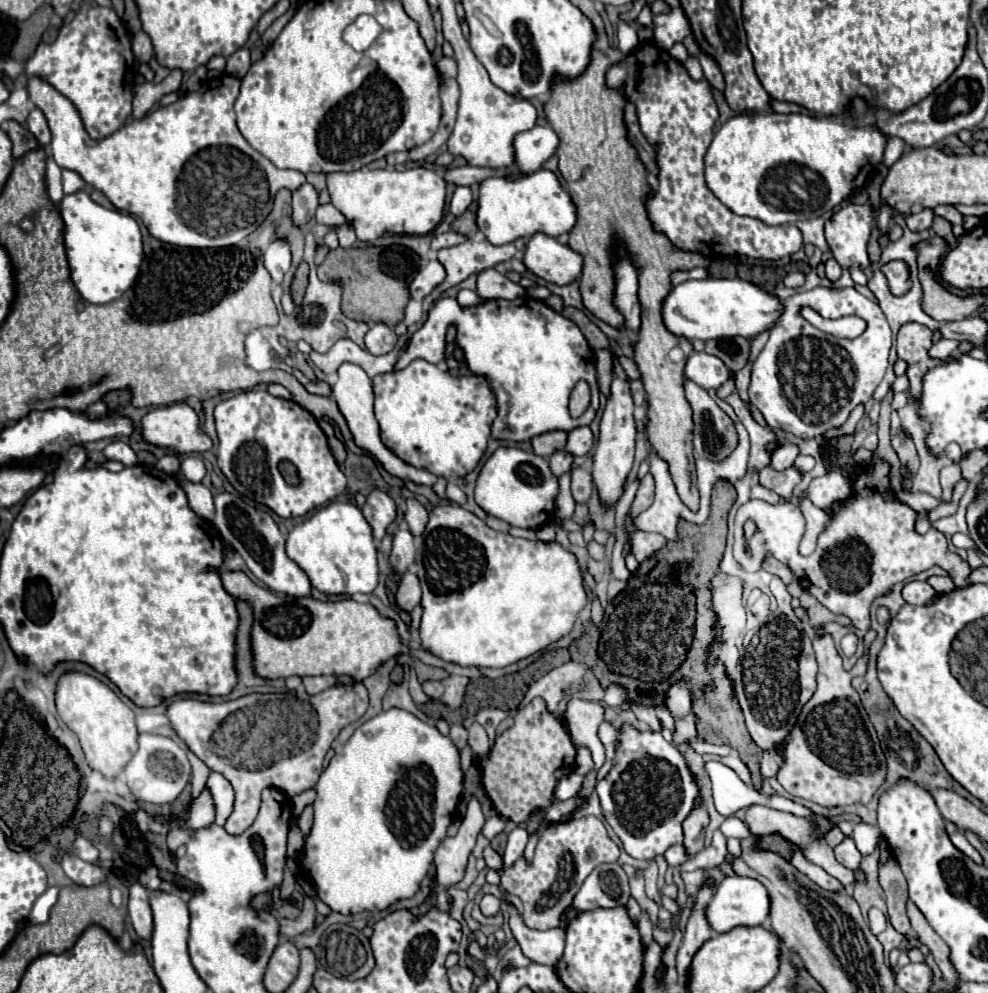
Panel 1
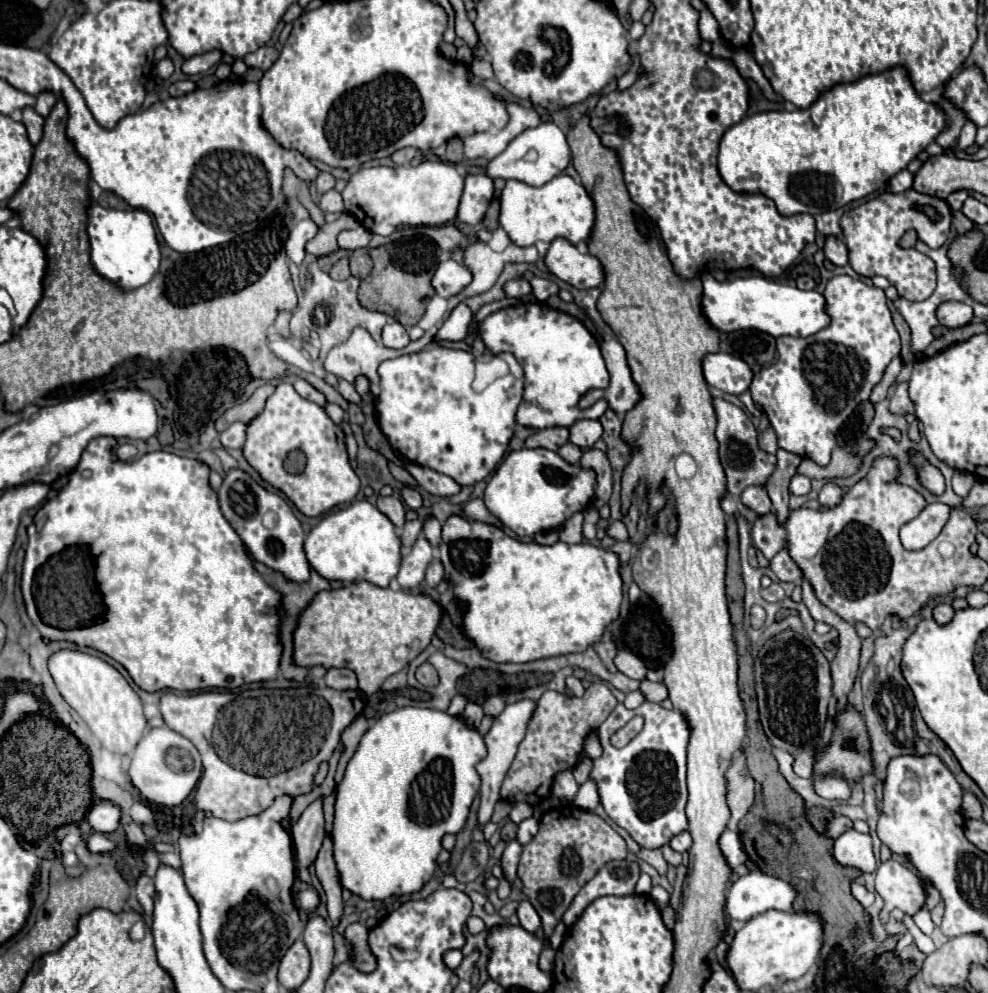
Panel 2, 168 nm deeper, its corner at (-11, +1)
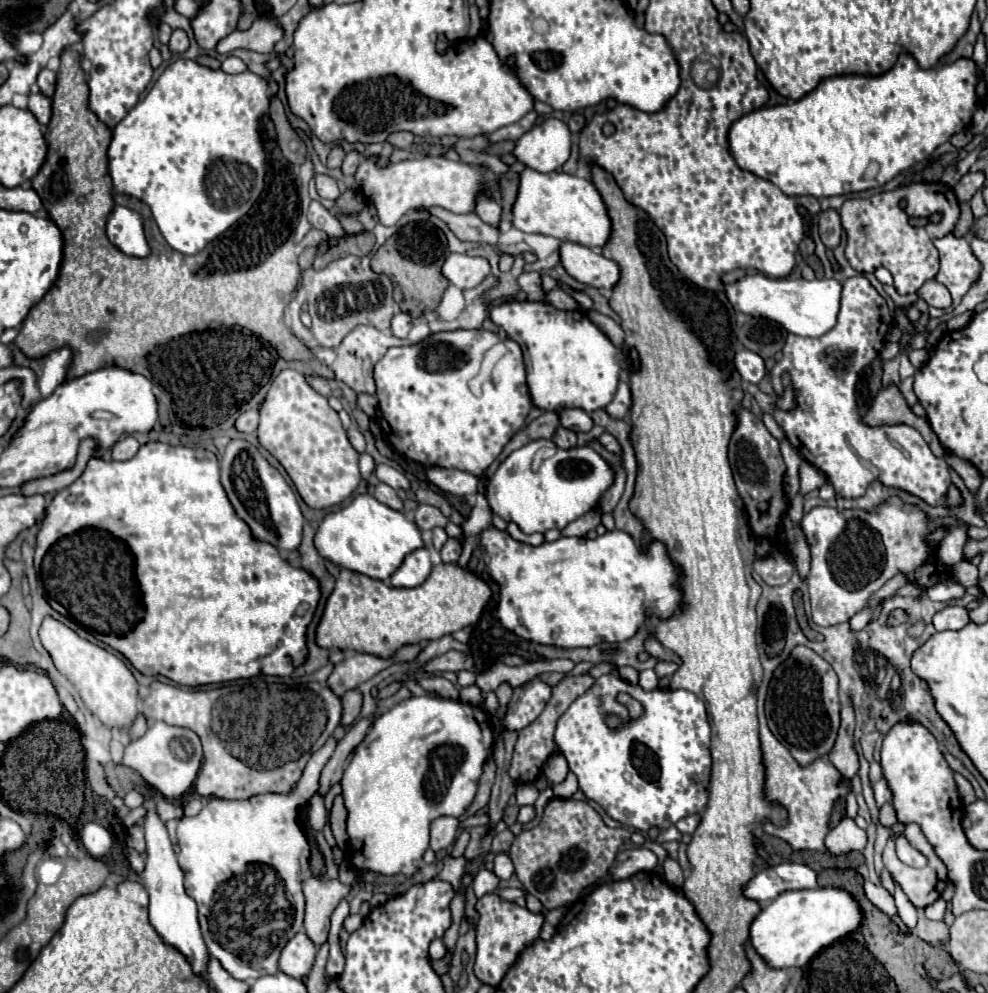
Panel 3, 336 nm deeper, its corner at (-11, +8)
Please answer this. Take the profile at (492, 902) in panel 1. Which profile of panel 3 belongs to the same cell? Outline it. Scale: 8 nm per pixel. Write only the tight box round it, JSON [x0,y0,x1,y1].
[494,853,514,879]

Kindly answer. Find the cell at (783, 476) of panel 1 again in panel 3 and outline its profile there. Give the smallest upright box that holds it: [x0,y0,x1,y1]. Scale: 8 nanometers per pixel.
[864,387,946,457]

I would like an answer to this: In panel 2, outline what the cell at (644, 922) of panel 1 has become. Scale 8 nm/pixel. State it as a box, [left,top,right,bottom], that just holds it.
[650,886,670,910]

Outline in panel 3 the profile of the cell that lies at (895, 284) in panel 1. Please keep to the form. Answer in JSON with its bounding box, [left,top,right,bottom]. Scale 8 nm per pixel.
[840,187,960,295]

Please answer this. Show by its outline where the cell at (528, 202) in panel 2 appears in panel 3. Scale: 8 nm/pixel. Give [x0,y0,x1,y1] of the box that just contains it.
[512,167,610,247]

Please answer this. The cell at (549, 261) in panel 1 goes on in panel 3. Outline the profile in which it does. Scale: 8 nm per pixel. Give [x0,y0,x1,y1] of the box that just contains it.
[560,241,620,289]

